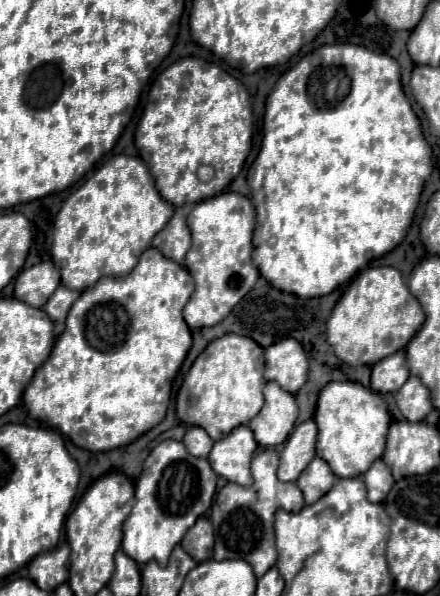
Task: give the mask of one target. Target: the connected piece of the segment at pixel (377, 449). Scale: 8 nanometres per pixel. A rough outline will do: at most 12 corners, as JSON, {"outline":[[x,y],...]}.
{"outline":[[359,382],[317,400],[317,456],[339,478],[381,458],[391,416]]}

